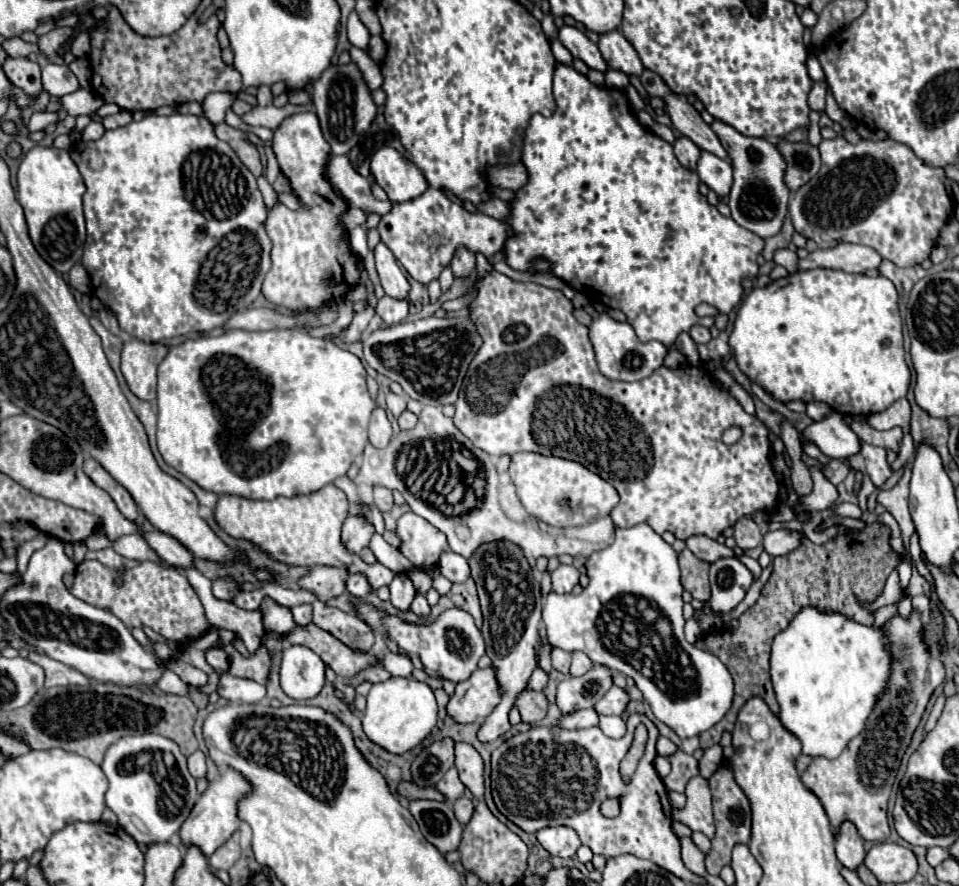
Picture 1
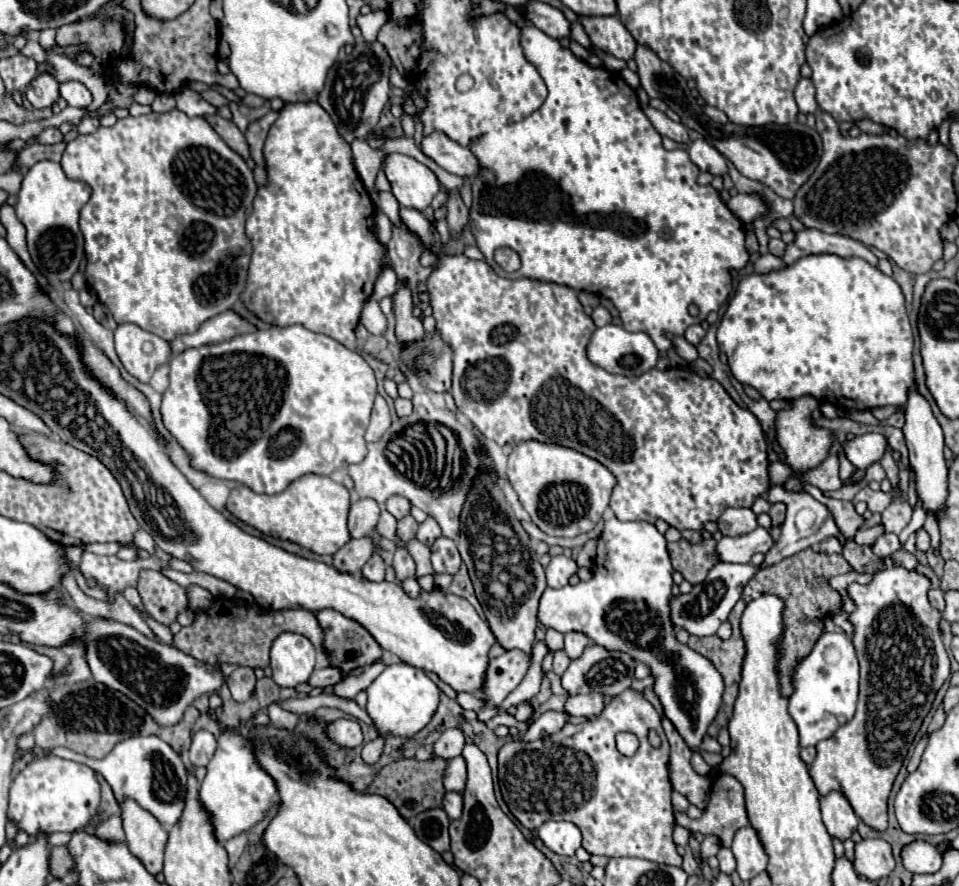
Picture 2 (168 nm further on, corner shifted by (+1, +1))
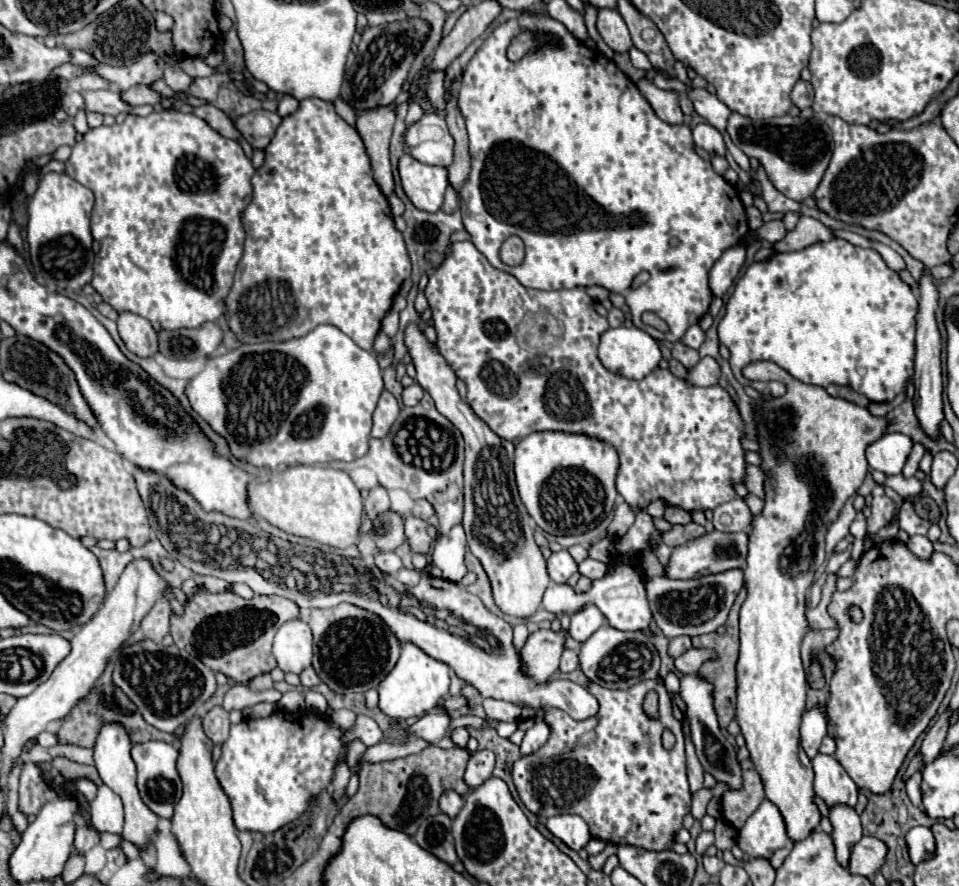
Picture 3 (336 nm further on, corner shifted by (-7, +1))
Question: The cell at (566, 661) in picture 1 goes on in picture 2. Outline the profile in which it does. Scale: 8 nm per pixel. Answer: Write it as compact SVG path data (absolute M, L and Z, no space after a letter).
M558 650L558 652L554 654L554 666L552 666L552 670L554 670L558 676L562 676L564 670L568 668L568 664L570 664L568 654L564 654L564 650Z

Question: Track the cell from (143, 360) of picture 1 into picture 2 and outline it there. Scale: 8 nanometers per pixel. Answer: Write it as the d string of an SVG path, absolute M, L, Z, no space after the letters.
M130 322L118 324L114 330L114 342L120 362L140 382L148 382L154 370L172 356L166 340Z

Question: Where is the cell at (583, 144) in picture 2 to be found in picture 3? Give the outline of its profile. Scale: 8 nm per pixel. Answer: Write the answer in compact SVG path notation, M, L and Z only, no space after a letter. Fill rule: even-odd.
M520 14L514 20L508 20L506 24L502 24L500 28L496 28L490 38L482 44L482 48L474 54L474 58L468 62L464 78L462 78L462 86L458 92L458 110L462 112L464 120L466 120L466 130L468 130L468 138L470 138L470 156L472 156L472 172L468 182L462 186L460 190L460 210L462 210L462 222L464 228L468 230L468 234L472 236L472 244L488 258L488 262L498 268L504 270L508 274L512 274L522 286L526 288L538 288L538 290L562 290L562 288L574 288L574 286L602 286L610 292L622 294L626 298L626 304L630 308L632 314L632 322L636 328L648 332L652 338L664 342L678 342L684 336L684 330L688 330L688 326L698 324L700 318L704 314L708 314L710 302L714 298L710 286L708 286L708 272L714 266L714 262L722 256L724 250L742 244L742 240L748 234L748 220L744 214L744 206L740 202L738 190L728 184L720 174L716 174L712 170L712 164L704 158L700 158L694 152L694 142L692 142L692 132L686 124L682 126L672 126L662 122L652 106L648 104L648 100L640 94L640 90L636 88L636 84L608 58L600 56L594 50L588 50L580 40L576 40L568 28L550 18L550 16L532 16L532 14ZM522 32L532 32L540 46L536 46L534 50L530 50L524 58L520 58L518 62L508 62L506 58L506 48L510 46L510 42L522 34ZM550 36L552 42L544 42L544 38ZM508 90L508 92L506 92ZM496 106L496 110L494 110ZM486 112L486 116L484 116ZM488 112L508 112L508 114L488 114ZM516 112L516 114L510 114ZM510 236L518 236L522 238L524 246L526 246L526 258L520 266L506 266L500 262L498 258L498 250L502 246L502 242ZM642 270L646 270L650 274L650 280L646 284L642 284L640 288L632 290L630 284L634 280L636 274L640 274ZM644 312L654 312L658 314L670 328L668 334L658 332L652 326L646 326L642 322L642 314Z

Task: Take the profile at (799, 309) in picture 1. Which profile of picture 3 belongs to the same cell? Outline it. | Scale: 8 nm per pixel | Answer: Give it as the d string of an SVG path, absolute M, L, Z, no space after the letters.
M834 238L830 242L818 242L818 244L812 244L804 250L798 250L798 252L776 252L772 258L764 260L764 262L754 262L746 268L746 272L742 274L742 278L736 282L736 288L726 304L726 314L724 318L720 320L718 324L718 338L720 342L730 350L730 366L732 366L732 372L736 376L736 380L742 384L742 386L752 386L756 388L758 392L762 394L772 394L772 396L780 396L784 394L786 390L786 384L782 382L752 382L752 380L746 380L742 376L742 368L746 364L752 364L752 362L760 362L760 360L770 360L770 362L776 362L780 368L784 368L788 374L792 374L796 380L800 382L808 382L808 384L814 384L814 386L828 386L828 384L838 384L838 386L850 386L852 390L856 390L858 394L864 394L866 398L870 398L872 402L890 402L894 400L898 394L904 394L908 384L910 384L910 378L914 374L914 352L916 352L916 344L914 344L914 338L916 338L916 306L918 306L918 298L912 294L910 286L904 284L900 280L900 276L890 270L886 266L886 262L880 258L878 252L874 250L866 250L866 248L858 248L858 246L852 246L850 242L846 240L840 240L840 238Z

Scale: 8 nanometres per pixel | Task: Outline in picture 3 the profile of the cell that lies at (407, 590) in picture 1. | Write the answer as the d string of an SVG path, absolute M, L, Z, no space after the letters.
M408 516L406 522L404 522L404 532L406 532L406 540L408 540L408 546L414 554L430 554L430 544L432 544L432 538L428 536L426 532L426 522L420 520L420 518L414 518L414 516Z

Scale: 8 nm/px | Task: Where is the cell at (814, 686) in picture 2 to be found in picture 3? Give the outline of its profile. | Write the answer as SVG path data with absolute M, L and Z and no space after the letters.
M826 702L816 704L812 708L806 708L802 714L800 736L802 736L802 748L810 758L814 758L818 754L818 748L820 748L826 732L828 732L828 706L826 706Z

